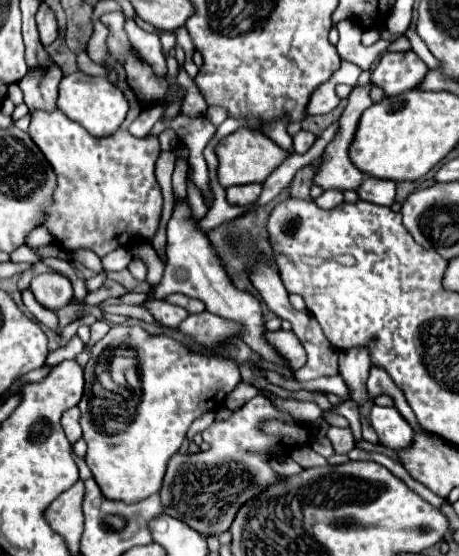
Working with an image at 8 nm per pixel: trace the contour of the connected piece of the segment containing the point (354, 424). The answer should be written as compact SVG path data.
M348 399L342 404L334 406L329 412L342 415L348 419L349 427L352 430L355 443L362 439L362 429L358 405Z

